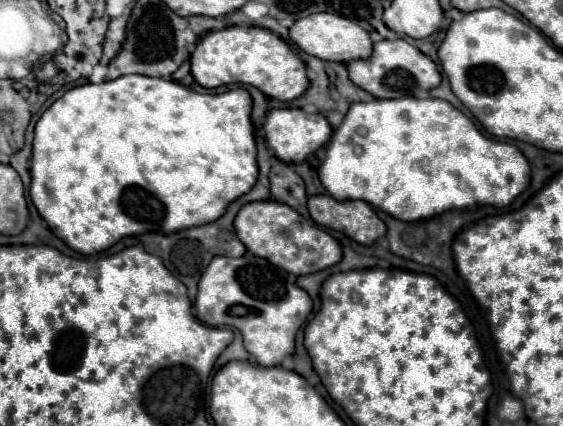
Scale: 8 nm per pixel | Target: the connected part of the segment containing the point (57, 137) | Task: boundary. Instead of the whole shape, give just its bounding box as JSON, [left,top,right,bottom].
[29,74,259,256]

